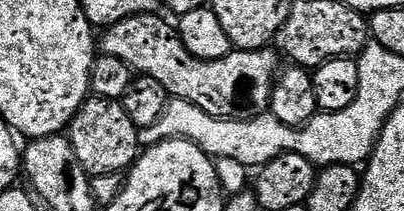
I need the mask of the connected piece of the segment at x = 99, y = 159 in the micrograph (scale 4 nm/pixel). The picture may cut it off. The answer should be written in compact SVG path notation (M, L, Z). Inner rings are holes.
M97 96L83 102L69 126L69 140L75 158L79 160L79 166L83 168L84 173L95 179L119 175L130 170L139 160L139 137L140 129L133 123L133 119L129 119L129 115L125 115L120 102L106 101Z

